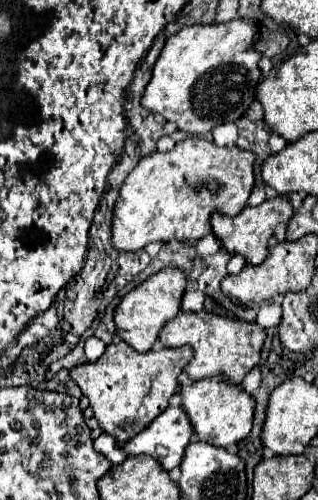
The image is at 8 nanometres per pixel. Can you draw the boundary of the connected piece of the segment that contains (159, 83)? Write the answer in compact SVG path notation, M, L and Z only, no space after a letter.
M236 18L224 24L192 24L184 26L180 32L170 36L166 40L166 46L162 48L152 80L146 86L142 106L148 108L154 114L160 114L166 122L176 122L178 130L188 134L204 134L214 130L214 126L238 120L246 108L256 98L256 86L262 78L258 60L262 54L254 50L254 40L258 34L258 24L252 18Z

